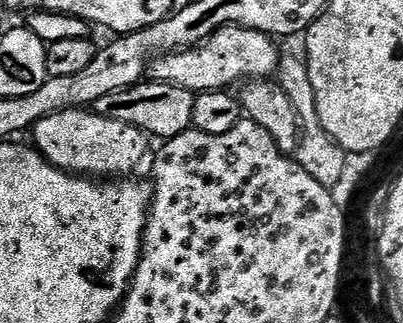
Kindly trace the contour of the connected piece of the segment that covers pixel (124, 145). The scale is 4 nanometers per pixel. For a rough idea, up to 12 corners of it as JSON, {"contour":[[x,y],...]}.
{"contour":[[88,108],[42,118],[34,147],[55,168],[128,178],[140,128]]}

